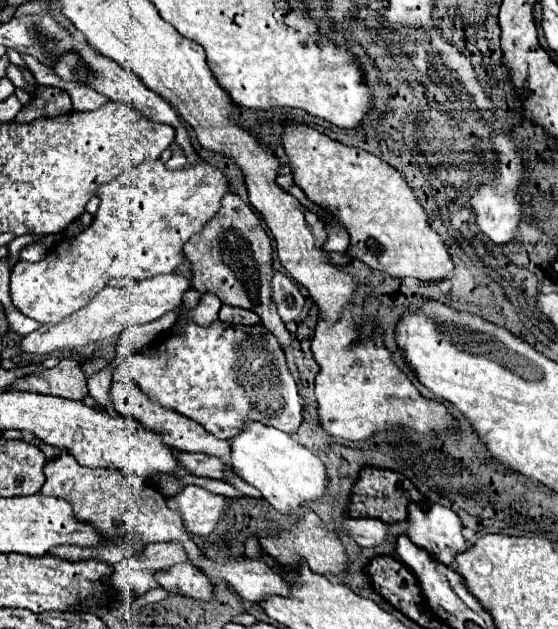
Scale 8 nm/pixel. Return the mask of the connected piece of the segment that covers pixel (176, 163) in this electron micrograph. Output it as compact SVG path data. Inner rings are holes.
M171 146L171 150L173 150L173 156L165 162L165 166L171 168L171 170L179 170L179 168L183 168L183 166L187 164L185 152L183 152L179 146Z

